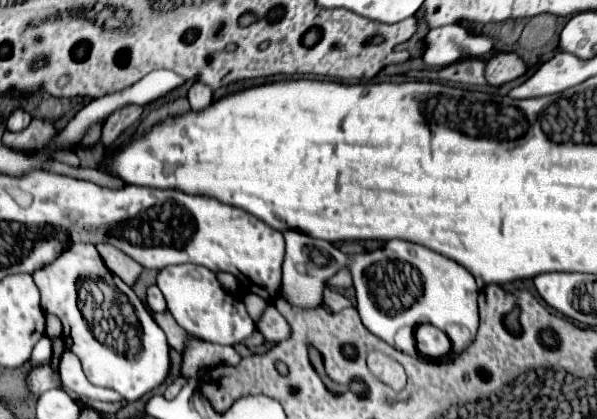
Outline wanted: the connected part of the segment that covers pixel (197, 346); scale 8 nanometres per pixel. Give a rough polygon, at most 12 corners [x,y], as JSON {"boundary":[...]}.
{"boundary":[[191,338],[181,372],[197,376],[219,364],[237,366],[233,346]]}

